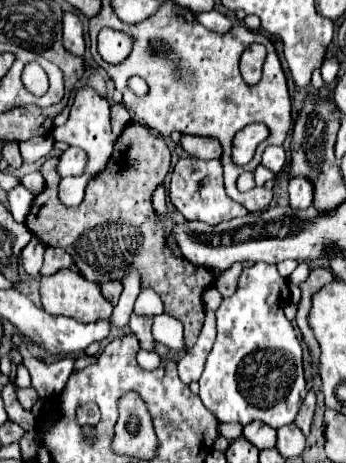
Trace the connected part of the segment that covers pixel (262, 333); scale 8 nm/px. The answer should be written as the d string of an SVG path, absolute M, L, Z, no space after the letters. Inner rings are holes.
M262 262L254 264L242 270L234 296L222 300L220 308L216 310L218 336L212 352L208 354L206 368L198 380L200 384L198 396L220 422L238 422L246 426L252 420L260 420L272 428L280 428L290 424L300 410L302 398L306 394L306 380L302 370L302 346L292 324L286 320L282 312L286 304L282 298L282 286L286 286L286 280L278 274L274 264L262 264Z

